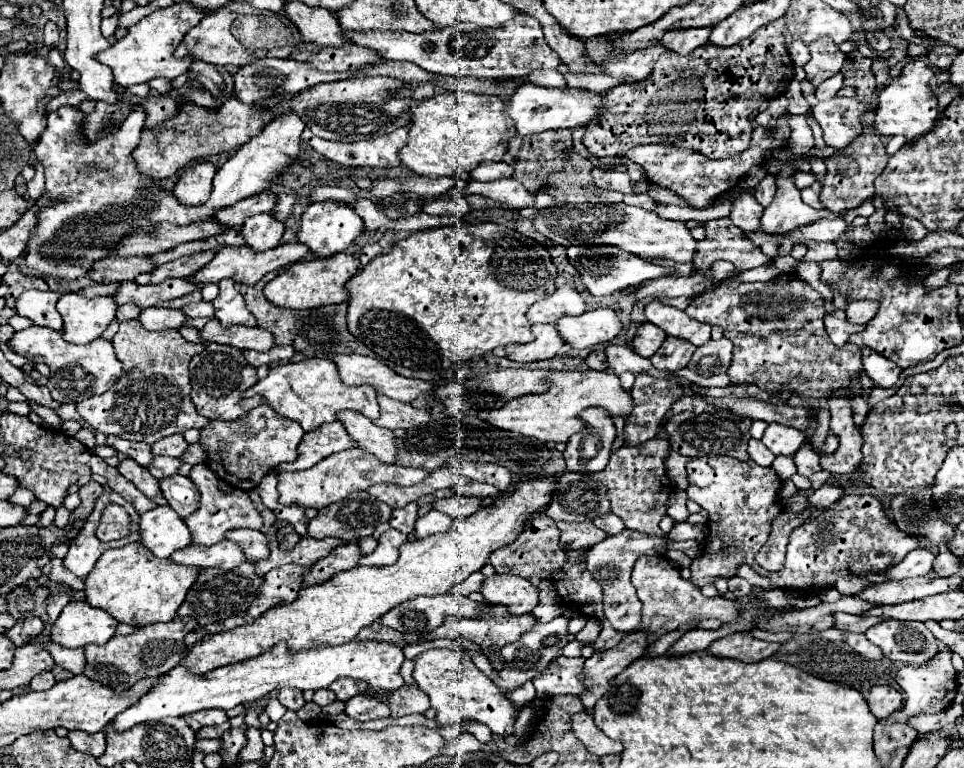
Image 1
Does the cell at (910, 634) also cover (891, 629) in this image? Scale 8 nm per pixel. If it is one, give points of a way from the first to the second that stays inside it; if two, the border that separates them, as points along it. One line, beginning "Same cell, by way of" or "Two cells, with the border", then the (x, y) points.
Same cell, by way of (901, 630)

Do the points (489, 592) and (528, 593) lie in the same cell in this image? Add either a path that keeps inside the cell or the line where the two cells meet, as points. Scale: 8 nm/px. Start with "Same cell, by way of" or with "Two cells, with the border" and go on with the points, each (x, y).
Same cell, by way of (519, 597)

